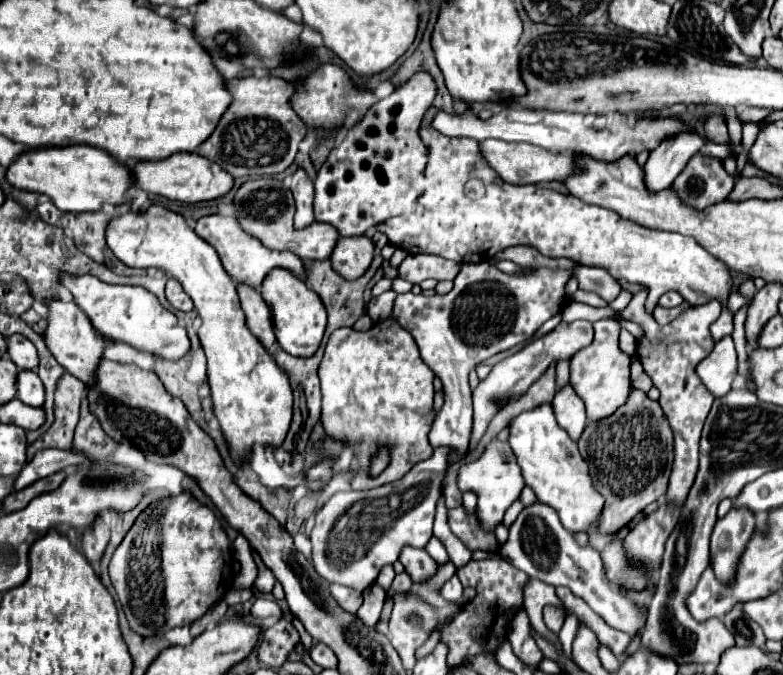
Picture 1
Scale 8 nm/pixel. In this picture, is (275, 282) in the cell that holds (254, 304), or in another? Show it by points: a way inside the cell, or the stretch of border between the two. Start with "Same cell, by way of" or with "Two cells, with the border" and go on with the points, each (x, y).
Two cells, with the border (258, 289), (261, 293), (262, 299), (266, 301), (266, 305), (270, 307), (271, 318), (273, 319), (275, 342)

